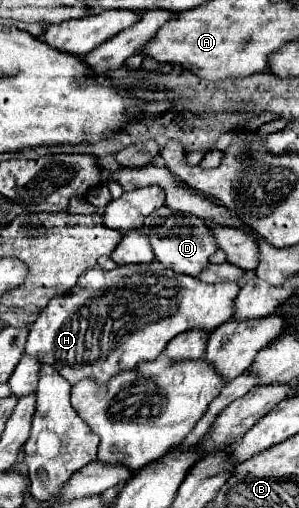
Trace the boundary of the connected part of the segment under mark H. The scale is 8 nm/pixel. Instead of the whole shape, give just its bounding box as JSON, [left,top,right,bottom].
[26,260,238,384]

